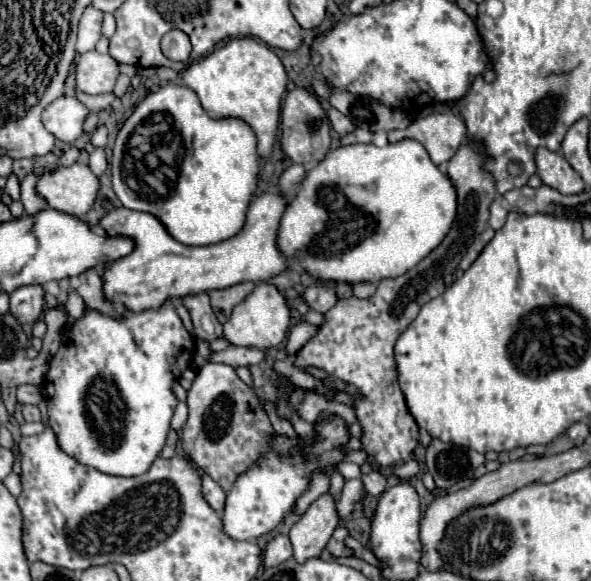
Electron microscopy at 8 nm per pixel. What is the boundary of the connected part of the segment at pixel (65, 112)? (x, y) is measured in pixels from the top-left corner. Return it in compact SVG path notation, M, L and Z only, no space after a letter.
M60 97L44 109L42 123L56 139L74 143L84 131L88 113L88 107L82 105L76 97Z

